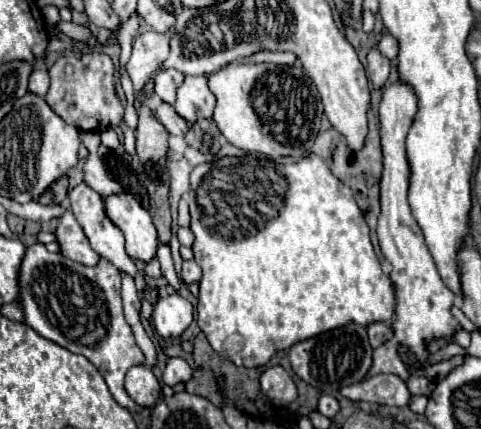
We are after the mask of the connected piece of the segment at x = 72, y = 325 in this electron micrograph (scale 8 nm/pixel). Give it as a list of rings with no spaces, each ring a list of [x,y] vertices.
[[[35,243],[27,247],[25,259],[21,261],[19,287],[21,299],[17,299],[17,305],[23,311],[25,323],[45,339],[55,341],[71,353],[87,357],[105,377],[115,401],[131,413],[141,411],[124,387],[127,369],[143,365],[145,357],[123,317],[121,273],[105,259],[99,259],[95,267],[87,267],[63,257],[61,253],[49,253],[43,243]]]

